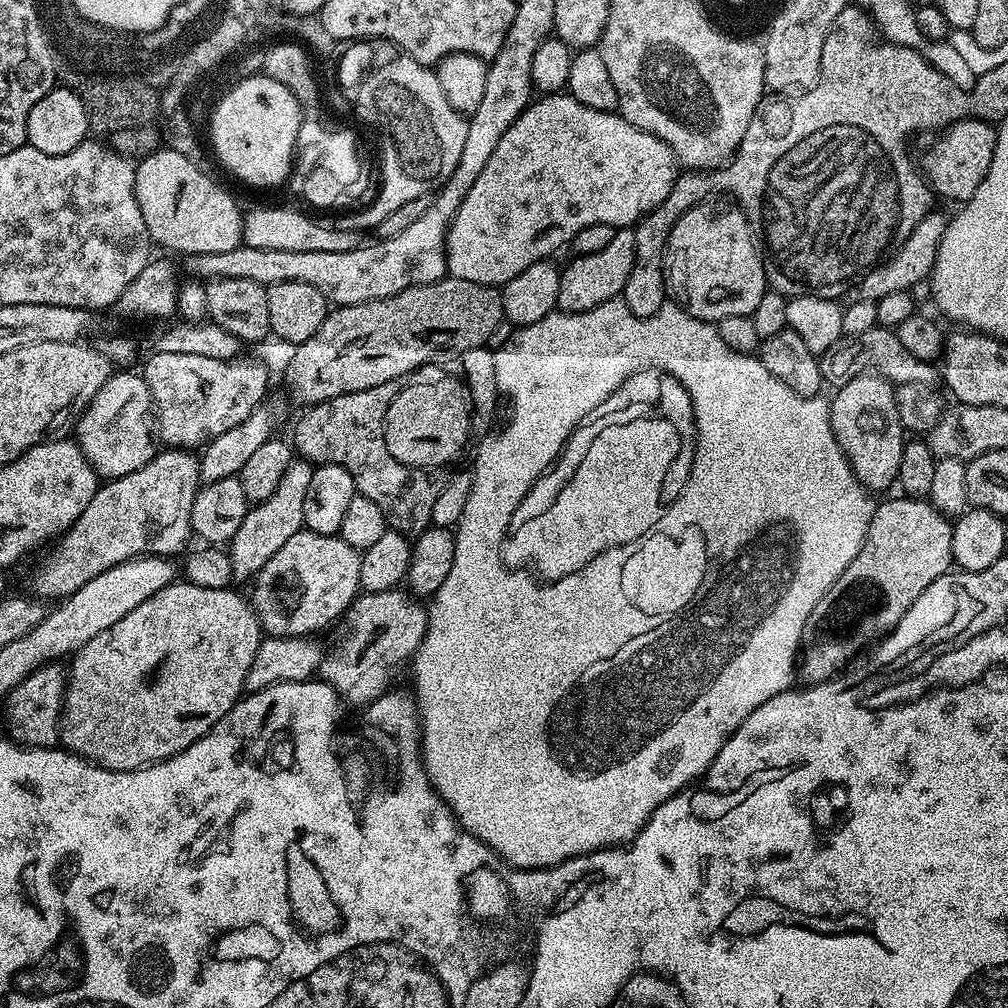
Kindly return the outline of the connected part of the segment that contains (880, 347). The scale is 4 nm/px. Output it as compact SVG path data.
M879 326L871 328L862 333L855 344L856 348L848 348L844 353L840 353L840 350L819 353L820 373L825 382L829 385L832 383L833 389L846 386L846 382L850 382L862 372L875 372L877 376L886 378L894 386L904 383L932 386L937 383L937 365L926 360L919 360L910 354L910 351L902 346L893 329Z

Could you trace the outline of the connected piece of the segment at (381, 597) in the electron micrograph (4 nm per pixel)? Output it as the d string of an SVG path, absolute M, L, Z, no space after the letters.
M391 588L389 592L364 592L352 601L352 607L346 613L348 633L333 648L327 649L325 658L318 669L319 679L325 680L340 696L345 705L367 706L389 691L392 675L400 667L407 665L416 655L418 646L424 640L428 629L428 609L417 597L400 588Z

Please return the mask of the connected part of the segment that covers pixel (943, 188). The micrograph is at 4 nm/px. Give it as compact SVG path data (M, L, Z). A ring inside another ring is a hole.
M969 118L951 124L936 139L940 138L941 140L934 141L924 152L922 175L937 197L945 196L946 199L957 202L969 200L990 170L996 145L996 128L989 121Z

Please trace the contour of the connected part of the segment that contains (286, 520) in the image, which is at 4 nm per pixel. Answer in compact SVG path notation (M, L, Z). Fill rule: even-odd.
M303 458L293 459L292 464L282 474L282 482L278 482L278 490L270 494L270 498L253 503L249 507L246 518L242 518L242 526L238 526L238 534L230 542L227 549L232 560L232 574L237 581L251 581L282 550L288 539L294 538L304 528L304 511L306 510L306 490L310 487L313 465Z

